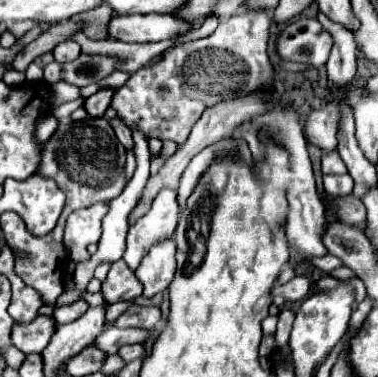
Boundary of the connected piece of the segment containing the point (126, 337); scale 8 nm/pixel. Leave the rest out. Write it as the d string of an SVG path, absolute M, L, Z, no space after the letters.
M108 326L92 344L104 350L106 354L116 354L122 344L134 344L134 342L144 344L148 338L150 338L150 332L144 332L144 330L136 330L136 328L120 330L120 328Z

